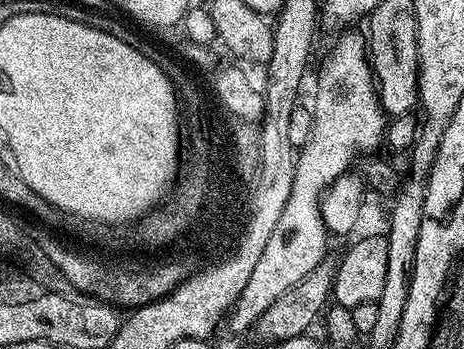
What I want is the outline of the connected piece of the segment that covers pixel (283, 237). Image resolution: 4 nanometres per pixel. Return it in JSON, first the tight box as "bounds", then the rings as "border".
{"bounds":[226,31,386,333],"border":[[[352,31],[339,34],[340,42],[329,51],[328,58],[316,73],[316,98],[310,102],[312,130],[295,158],[292,194],[244,290],[230,307],[226,327],[228,325],[234,333],[242,333],[255,326],[257,318],[265,313],[267,307],[314,271],[328,255],[330,234],[320,214],[324,192],[353,168],[355,157],[375,154],[375,149],[385,140],[386,114],[376,94],[372,64],[367,59],[368,42],[363,32],[348,32]]]}

